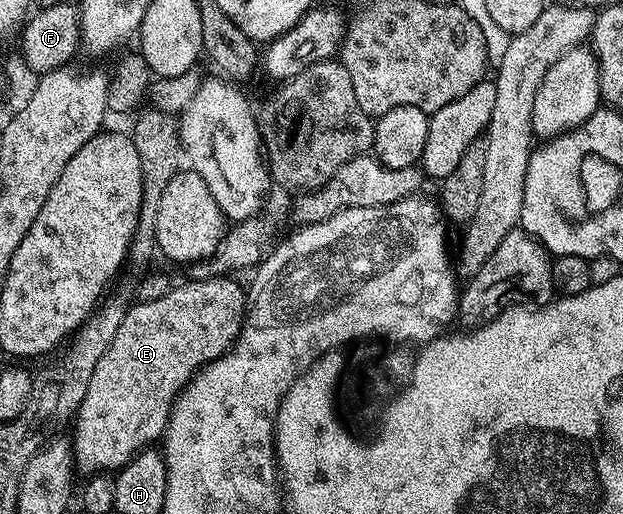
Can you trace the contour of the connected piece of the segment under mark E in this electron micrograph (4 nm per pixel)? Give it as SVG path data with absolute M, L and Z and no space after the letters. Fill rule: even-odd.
M230 275L186 279L183 285L175 284L168 291L168 295L163 295L160 299L138 301L127 308L126 314L124 315L124 323L120 323L120 331L116 331L116 339L112 339L108 351L104 351L104 355L100 355L100 363L96 363L96 371L92 371L92 379L88 382L88 391L84 391L84 399L80 403L77 414L72 421L72 429L74 425L72 456L79 474L106 475L111 471L123 469L138 453L142 452L142 450L147 447L153 446L155 442L165 434L172 403L178 400L182 390L190 384L194 374L197 373L203 365L209 365L211 361L223 356L238 339L238 332L242 330L242 318L246 316L247 290L243 288L243 286L241 289L241 287L233 281L234 279L235 278Z

